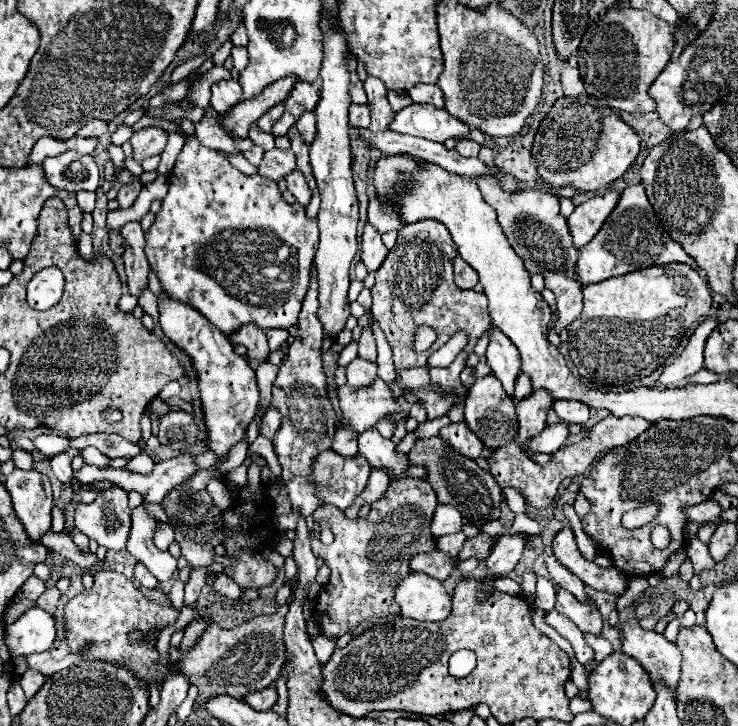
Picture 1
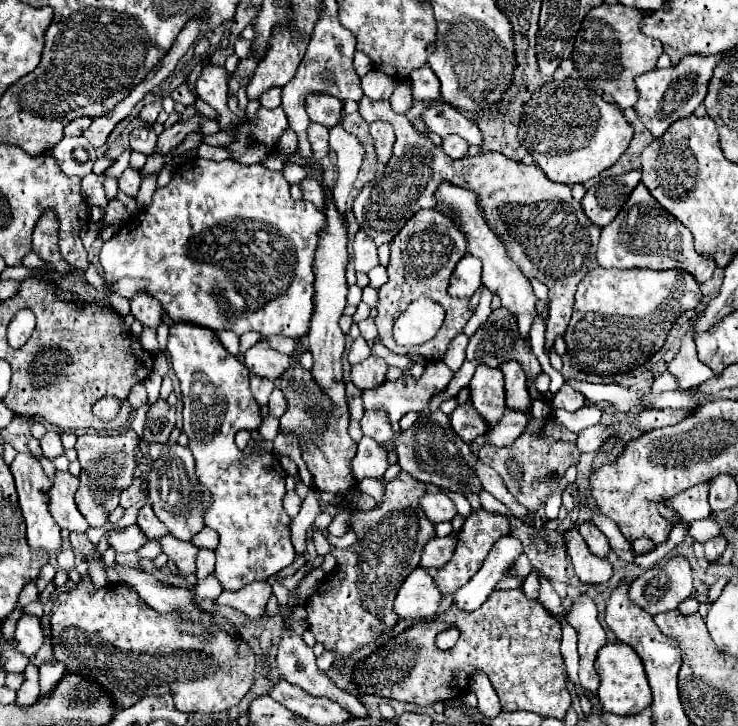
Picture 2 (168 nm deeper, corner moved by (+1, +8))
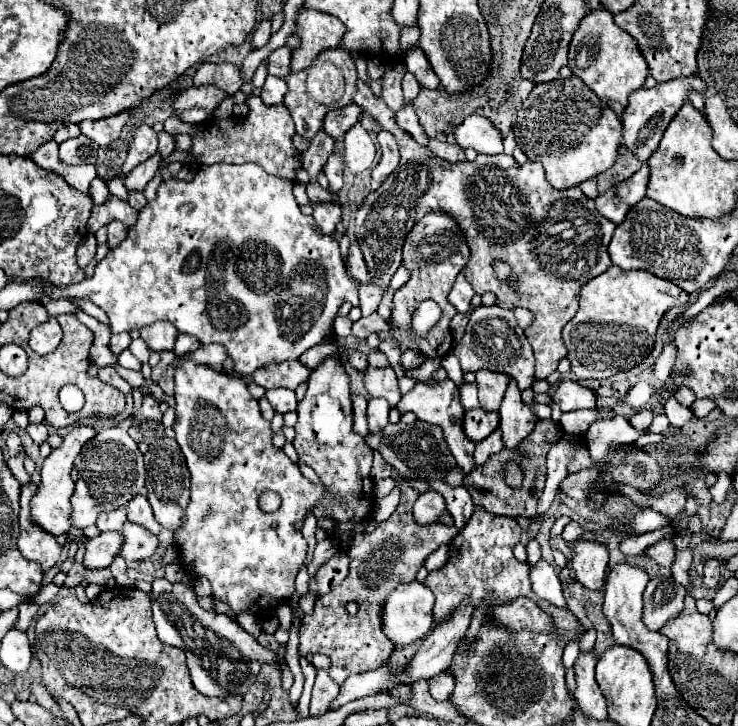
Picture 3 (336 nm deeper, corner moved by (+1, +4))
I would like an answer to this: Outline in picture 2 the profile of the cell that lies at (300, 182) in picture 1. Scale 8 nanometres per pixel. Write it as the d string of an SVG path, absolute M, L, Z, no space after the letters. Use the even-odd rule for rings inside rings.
M305 178L301 182L301 190L303 190L303 198L313 202L315 208L319 208L321 212L325 210L325 190L321 186L319 180L313 180L313 178Z

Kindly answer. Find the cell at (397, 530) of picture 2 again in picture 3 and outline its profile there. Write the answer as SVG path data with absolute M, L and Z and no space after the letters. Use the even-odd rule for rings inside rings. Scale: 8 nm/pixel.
M403 480L399 486L401 486L401 500L399 500L397 510L391 514L391 518L385 522L379 522L371 534L355 534L353 544L347 552L351 560L347 580L335 586L329 594L319 596L315 600L313 612L303 616L303 624L299 630L301 656L305 656L305 652L327 654L331 658L329 676L339 686L343 684L347 676L355 672L377 670L379 666L385 664L385 660L391 656L395 648L393 640L389 640L381 630L385 598L399 584L413 582L417 576L417 570L423 566L423 560L441 544L449 544L459 532L455 526L415 524L411 506L419 498L421 492L413 488L407 480ZM349 602L357 602L359 606L357 614L347 612Z

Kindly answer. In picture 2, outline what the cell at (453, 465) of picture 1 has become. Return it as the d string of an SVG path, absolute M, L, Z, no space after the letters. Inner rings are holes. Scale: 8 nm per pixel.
M429 412L429 414L419 414L415 424L409 430L403 430L401 436L393 442L393 450L399 458L399 466L413 476L415 480L423 484L435 484L439 488L447 490L469 490L469 492L479 492L481 484L475 478L473 464L475 464L475 454L471 448L455 434L451 428L449 418L441 412Z

